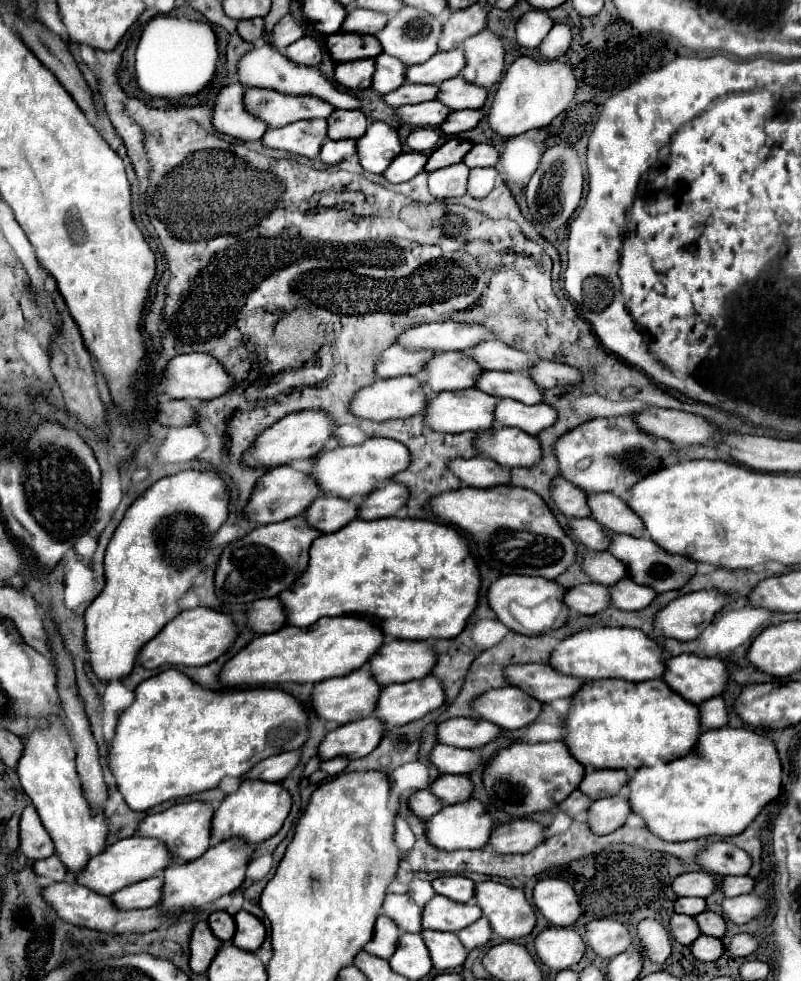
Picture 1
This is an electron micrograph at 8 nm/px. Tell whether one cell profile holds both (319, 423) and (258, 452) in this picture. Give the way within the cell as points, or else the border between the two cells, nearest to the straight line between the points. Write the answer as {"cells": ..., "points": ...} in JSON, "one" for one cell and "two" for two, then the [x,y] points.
{"cells":"one","points":[[266,451]]}

